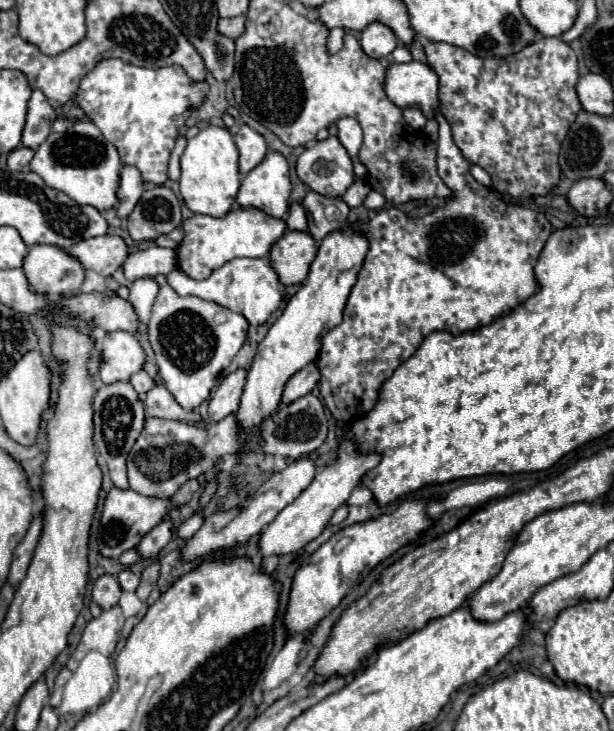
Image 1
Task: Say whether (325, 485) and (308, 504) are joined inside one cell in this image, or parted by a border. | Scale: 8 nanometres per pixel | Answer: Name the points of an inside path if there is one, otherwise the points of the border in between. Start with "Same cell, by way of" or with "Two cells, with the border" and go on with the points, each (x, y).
Same cell, by way of (318, 499)

